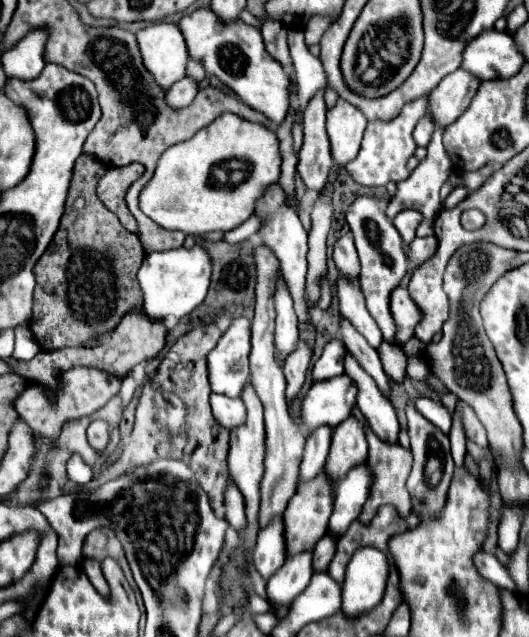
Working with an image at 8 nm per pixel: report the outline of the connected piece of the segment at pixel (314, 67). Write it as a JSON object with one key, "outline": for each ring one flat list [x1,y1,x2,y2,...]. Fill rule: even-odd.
{"outline":[[288,30,290,56,294,60,294,70,298,76,298,112,301,119,308,100,322,88,326,88,326,72,320,58,312,56,304,44,304,34,300,30]]}

